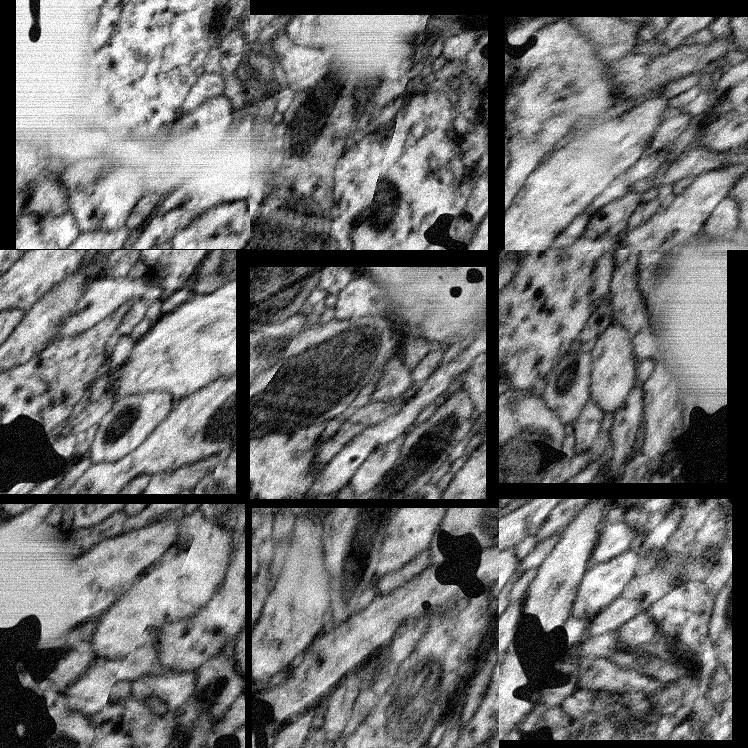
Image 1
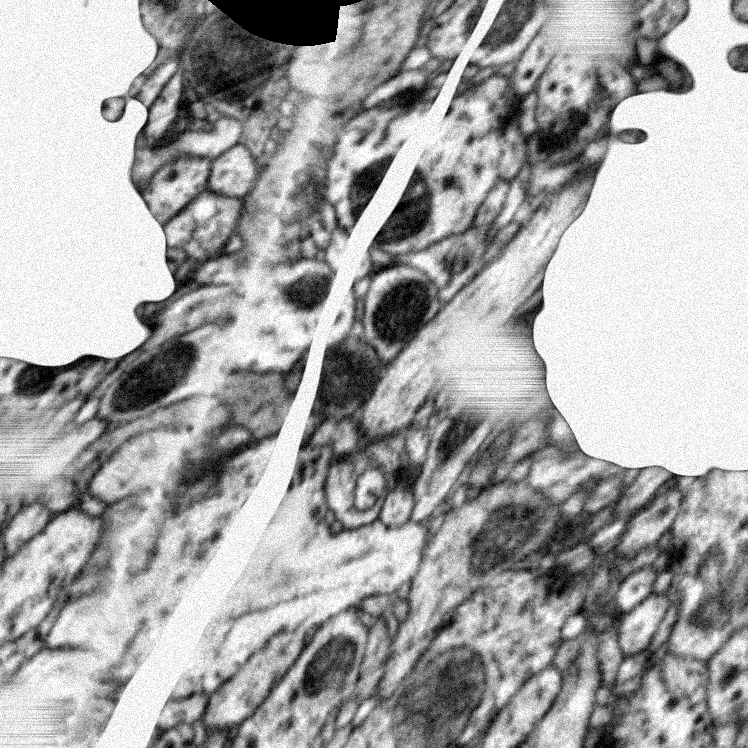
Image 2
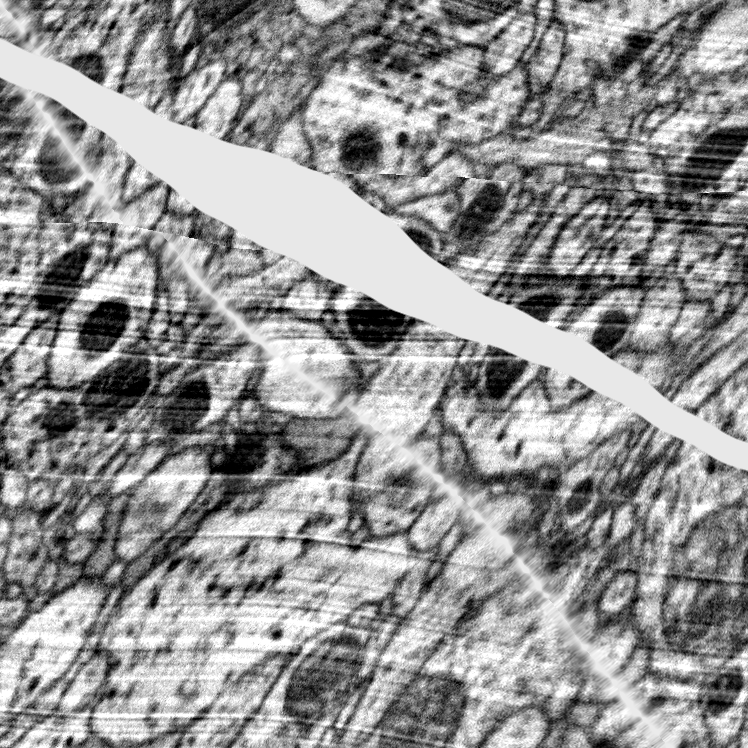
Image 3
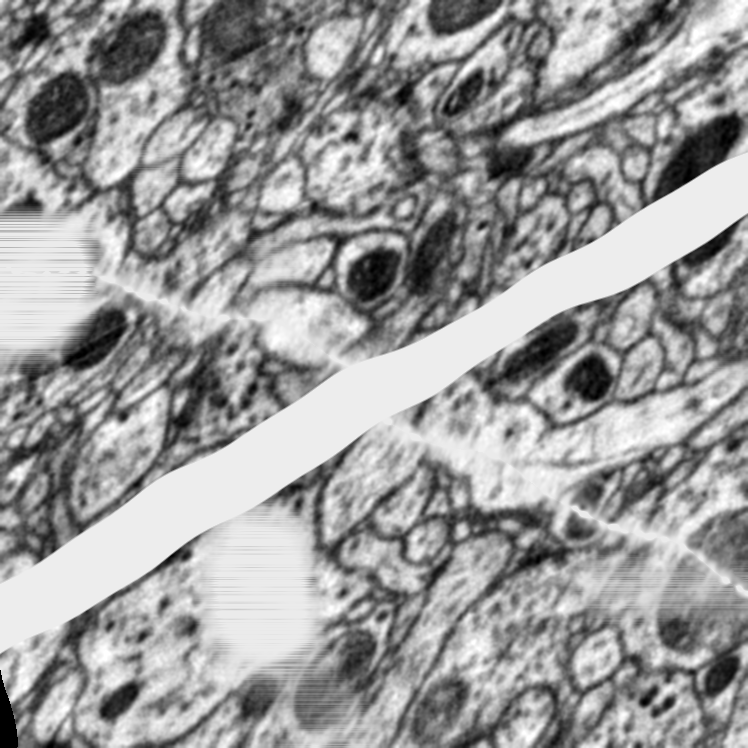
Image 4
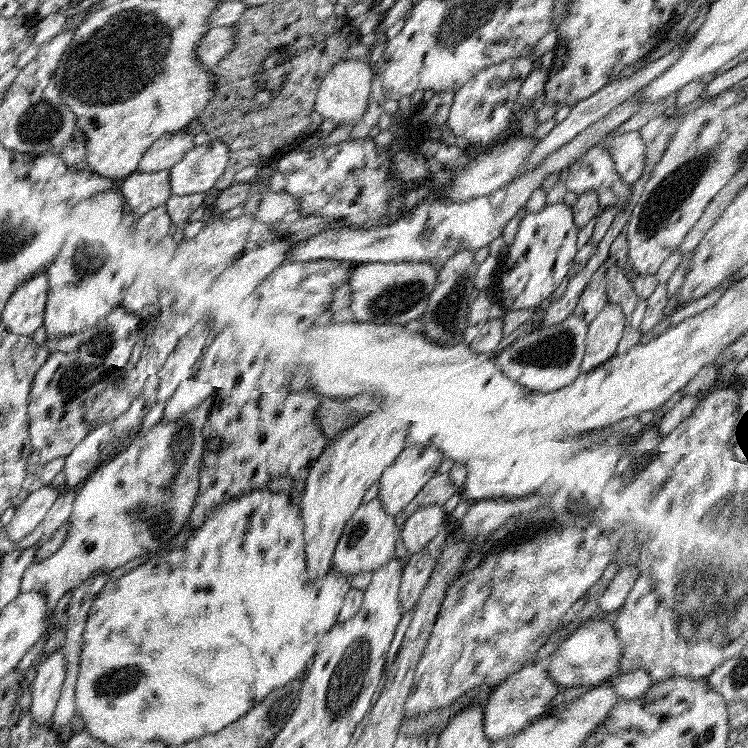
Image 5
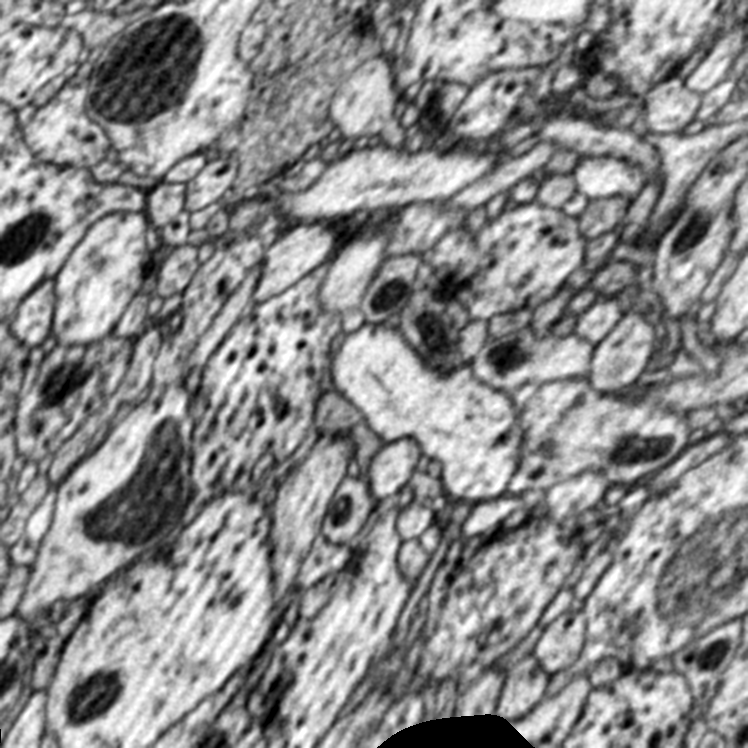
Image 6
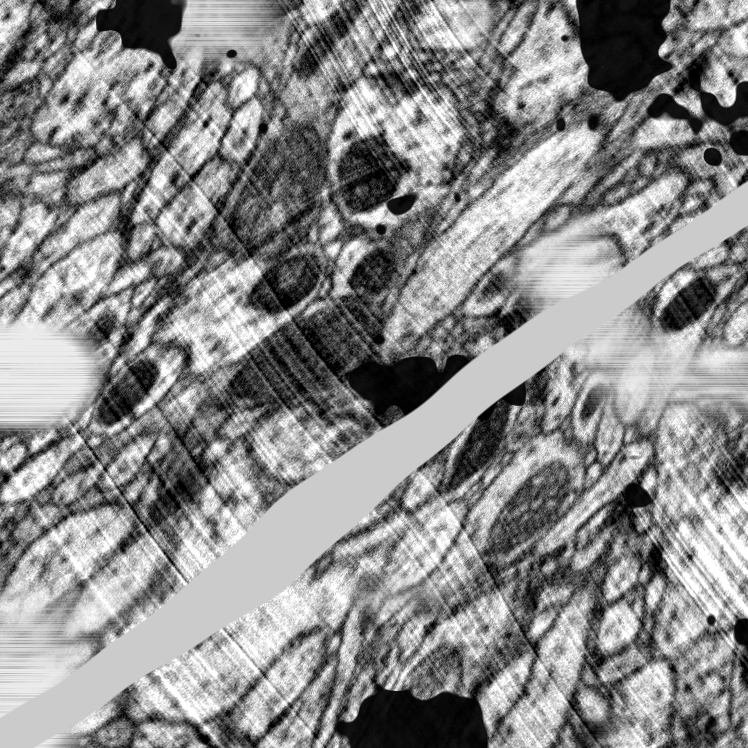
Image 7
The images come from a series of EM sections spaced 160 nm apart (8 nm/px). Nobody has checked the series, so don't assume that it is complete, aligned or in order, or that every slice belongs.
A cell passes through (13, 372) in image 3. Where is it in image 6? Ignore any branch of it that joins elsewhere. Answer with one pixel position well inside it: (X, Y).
(33, 324)

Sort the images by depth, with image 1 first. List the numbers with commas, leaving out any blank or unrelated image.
1, 7, 2, 3, 4, 5, 6

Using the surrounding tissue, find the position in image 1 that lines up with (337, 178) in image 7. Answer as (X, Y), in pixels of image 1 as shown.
(339, 242)

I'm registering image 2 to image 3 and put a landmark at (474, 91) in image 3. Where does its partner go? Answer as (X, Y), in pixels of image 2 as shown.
(498, 124)

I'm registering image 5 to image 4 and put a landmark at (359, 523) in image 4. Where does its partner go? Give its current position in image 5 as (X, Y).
(352, 507)

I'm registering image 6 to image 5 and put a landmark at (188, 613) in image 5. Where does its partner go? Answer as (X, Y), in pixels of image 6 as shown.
(162, 605)

